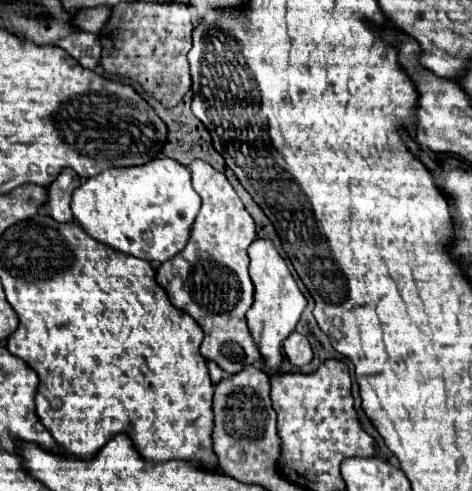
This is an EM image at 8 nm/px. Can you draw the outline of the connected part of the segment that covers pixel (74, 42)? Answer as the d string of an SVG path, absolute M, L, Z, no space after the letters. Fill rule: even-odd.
M70 33L68 37L60 39L56 45L68 51L84 67L96 69L100 59L100 41L94 33Z

